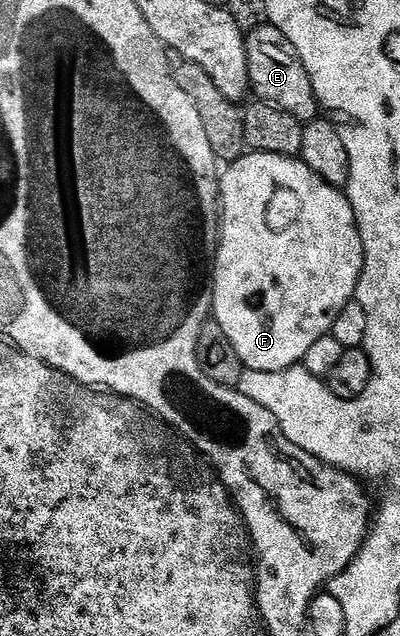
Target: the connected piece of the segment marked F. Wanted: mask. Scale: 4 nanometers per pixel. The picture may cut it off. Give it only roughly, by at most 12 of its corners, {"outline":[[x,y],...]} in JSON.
{"outline":[[300,158],[219,176],[212,319],[282,372],[357,295],[353,207]]}

